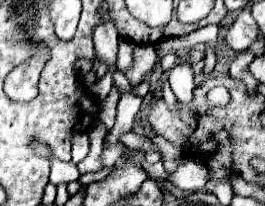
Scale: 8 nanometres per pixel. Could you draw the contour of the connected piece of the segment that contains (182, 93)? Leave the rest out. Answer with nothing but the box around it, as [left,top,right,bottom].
[169,63,195,103]

